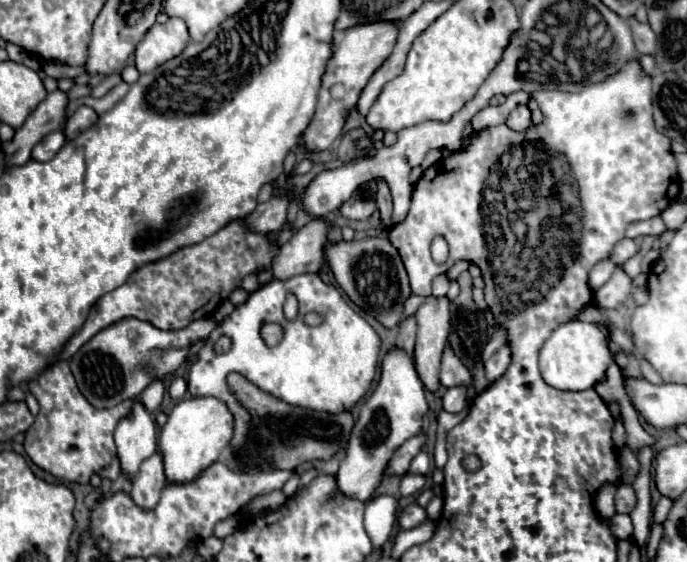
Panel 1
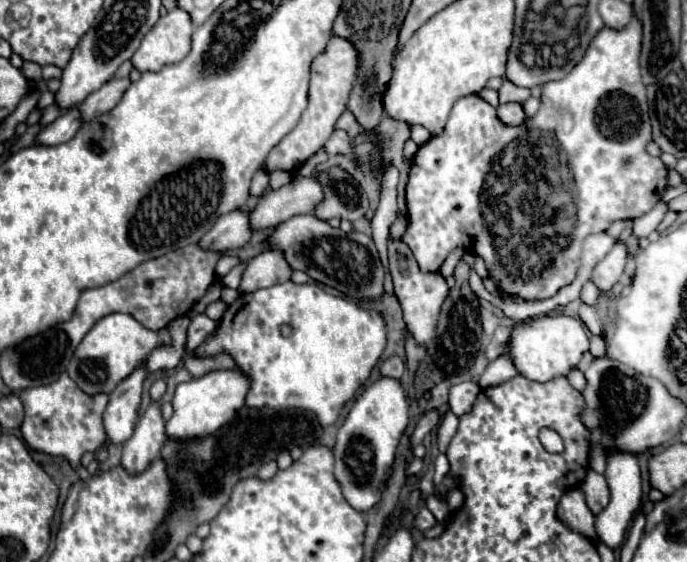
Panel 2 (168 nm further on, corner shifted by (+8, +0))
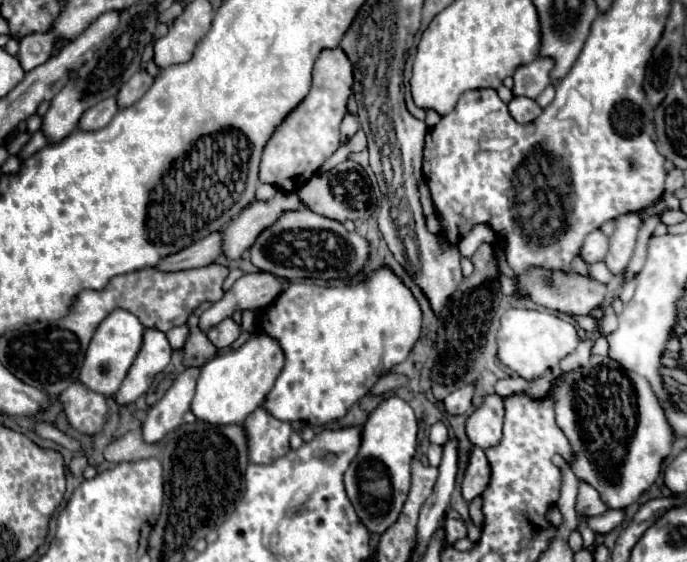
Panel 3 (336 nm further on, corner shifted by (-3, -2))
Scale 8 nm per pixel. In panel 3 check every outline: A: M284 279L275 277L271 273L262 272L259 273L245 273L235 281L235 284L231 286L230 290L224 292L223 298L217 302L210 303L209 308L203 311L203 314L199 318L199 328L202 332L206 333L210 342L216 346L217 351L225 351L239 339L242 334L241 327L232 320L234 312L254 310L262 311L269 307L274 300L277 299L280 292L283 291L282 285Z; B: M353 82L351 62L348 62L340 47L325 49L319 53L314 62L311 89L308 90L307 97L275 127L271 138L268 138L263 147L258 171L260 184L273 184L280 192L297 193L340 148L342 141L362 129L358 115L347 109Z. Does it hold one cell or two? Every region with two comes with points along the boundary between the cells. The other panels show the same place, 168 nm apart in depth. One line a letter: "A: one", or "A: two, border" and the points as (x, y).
A: two, border (230, 318), (226, 317), (221, 320), (206, 333)
B: two, border (347, 110), (339, 124), (339, 137), (342, 140)

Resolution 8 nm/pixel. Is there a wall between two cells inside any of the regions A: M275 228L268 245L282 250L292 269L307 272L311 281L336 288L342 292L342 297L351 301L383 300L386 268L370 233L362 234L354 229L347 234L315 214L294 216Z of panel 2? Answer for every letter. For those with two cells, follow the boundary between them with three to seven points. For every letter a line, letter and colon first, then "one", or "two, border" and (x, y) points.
A: one

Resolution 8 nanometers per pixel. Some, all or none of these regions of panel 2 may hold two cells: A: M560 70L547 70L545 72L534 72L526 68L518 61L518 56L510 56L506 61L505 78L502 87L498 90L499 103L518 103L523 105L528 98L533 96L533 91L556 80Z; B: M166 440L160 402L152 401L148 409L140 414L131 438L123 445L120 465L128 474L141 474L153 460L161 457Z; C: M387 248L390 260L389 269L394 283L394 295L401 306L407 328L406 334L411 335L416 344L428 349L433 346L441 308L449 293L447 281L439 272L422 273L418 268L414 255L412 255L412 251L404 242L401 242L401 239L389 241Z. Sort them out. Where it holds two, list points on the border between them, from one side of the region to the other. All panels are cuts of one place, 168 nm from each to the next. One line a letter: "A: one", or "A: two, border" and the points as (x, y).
A: two, border (504, 78), (518, 86), (528, 87), (532, 91)
B: one
C: one

